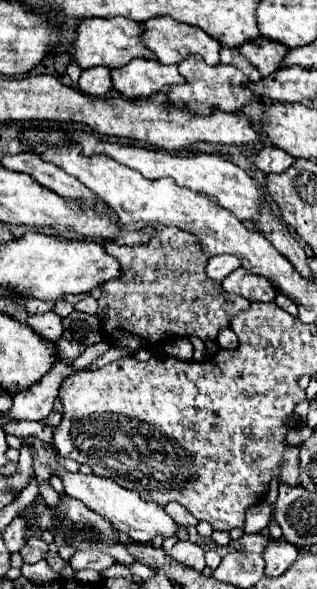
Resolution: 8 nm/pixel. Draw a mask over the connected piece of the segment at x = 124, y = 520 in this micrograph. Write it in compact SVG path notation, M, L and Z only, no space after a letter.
M27 436L27 438L21 438L23 446L29 446L31 448L31 456L35 460L39 460L41 464L49 466L53 470L53 476L61 478L63 482L63 488L65 488L65 494L83 502L89 510L97 512L99 516L103 516L105 520L109 520L113 524L113 528L117 528L119 532L125 532L129 538L133 538L135 542L149 542L153 540L157 534L161 536L175 536L175 530L177 530L177 524L173 522L173 518L167 516L167 512L163 510L163 506L157 506L155 502L145 502L137 496L137 492L133 490L125 490L121 488L119 484L115 484L113 480L109 478L103 478L103 476L95 476L95 474L83 474L83 472L69 472L67 468L59 466L57 462L57 454L55 454L55 448L53 444L49 442L41 442L39 438L35 436Z

